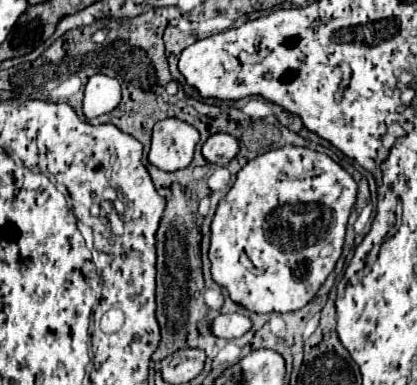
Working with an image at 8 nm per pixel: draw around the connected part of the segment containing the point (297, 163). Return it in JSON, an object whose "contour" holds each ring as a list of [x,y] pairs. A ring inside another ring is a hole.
{"contour":[[[283,146],[279,150],[265,152],[255,160],[249,160],[239,170],[231,190],[219,202],[211,222],[209,260],[213,280],[219,286],[227,288],[235,304],[241,304],[251,312],[283,314],[303,308],[317,294],[317,290],[333,272],[335,262],[341,256],[345,242],[345,226],[349,210],[355,204],[355,196],[357,184],[353,176],[347,170],[343,170],[337,162],[333,162],[327,154],[309,148]],[[277,208],[281,210],[281,222],[277,224],[277,228],[273,228],[269,236],[267,218]]]}

